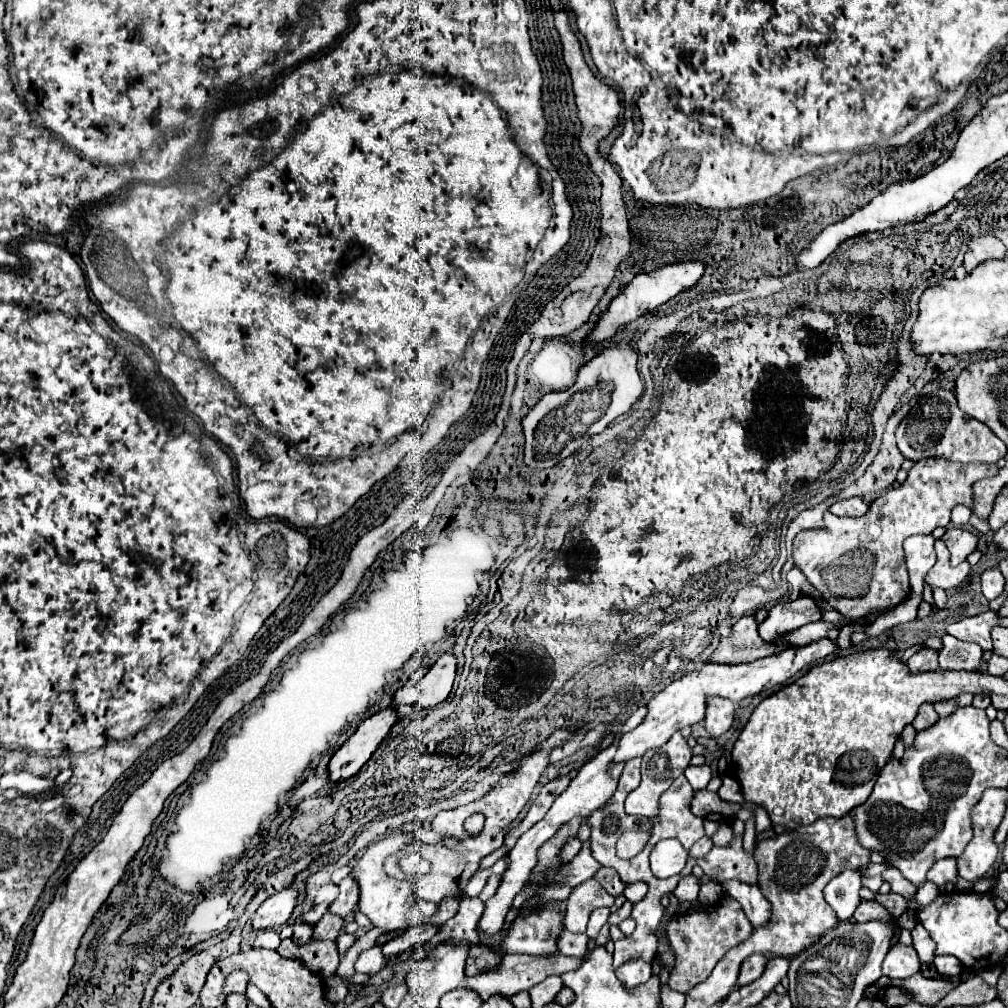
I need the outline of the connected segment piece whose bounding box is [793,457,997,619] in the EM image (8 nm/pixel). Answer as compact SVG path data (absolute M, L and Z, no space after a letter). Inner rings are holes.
M933 457L921 459L911 467L907 481L899 489L889 489L875 499L863 517L837 517L827 511L823 517L823 529L801 531L793 541L795 565L821 593L823 601L843 617L857 619L871 611L899 605L911 593L909 573L903 559L903 541L915 533L931 533L935 527L947 527L955 505L967 505L973 509L971 489L975 481L993 477L995 473L995 463L951 463ZM855 551L869 551L875 557L875 567L865 595L849 599L849 565L853 565Z

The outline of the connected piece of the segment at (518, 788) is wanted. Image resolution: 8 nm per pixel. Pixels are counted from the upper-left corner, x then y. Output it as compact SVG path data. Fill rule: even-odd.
M567 727L557 729L557 731L555 731L555 733L553 733L545 743L541 743L541 745L539 745L539 749L535 749L531 755L523 757L521 767L519 767L515 773L511 773L511 775L503 777L501 785L499 785L497 789L493 789L489 795L485 795L483 799L479 799L479 801L475 801L475 803L469 803L469 805L463 805L463 807L457 807L457 809L451 809L451 811L441 811L441 813L433 819L431 829L433 829L435 833L455 837L455 839L459 840L459 847L456 846L450 848L443 846L440 843L432 845L414 845L413 842L385 860L384 870L386 874L396 879L406 879L413 882L417 895L419 895L419 897L423 897L425 901L441 903L441 901L443 901L445 897L449 897L449 895L459 895L459 897L461 897L461 893L463 893L463 889L465 889L467 881L469 881L469 879L475 875L475 871L479 869L481 859L483 859L485 855L493 853L495 849L499 849L499 847L503 845L503 839L505 839L507 827L517 819L517 815L521 813L521 809L523 809L523 807L525 807L525 803L529 801L533 787L537 785L537 781L539 781L539 777L541 777L543 769L545 769L545 767L547 767L547 763L549 763L549 751L551 751L557 743L563 743L563 741L567 741L569 737L573 737L573 733L575 733L575 727L571 727L571 729L567 729ZM473 813L483 813L483 815L487 817L487 819L485 819L485 827L483 827L483 831L479 833L479 837L469 837L469 835L465 833L465 829L463 829L465 819L467 819L469 815L473 815ZM415 848L416 853L420 853L421 855L424 855L426 859L430 860L431 865L433 865L433 869L431 869L431 873L429 873L429 875L425 875L425 877L419 877L419 879L414 880L409 879L409 877L399 869L398 860L404 856L409 849Z

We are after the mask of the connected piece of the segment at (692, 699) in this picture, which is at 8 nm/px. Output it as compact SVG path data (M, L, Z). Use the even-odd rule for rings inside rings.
M821 639L821 641L809 643L805 647L787 649L783 653L779 653L779 655L771 655L771 657L765 657L765 659L759 659L759 661L753 661L753 663L727 665L727 663L711 663L711 661L707 661L701 667L697 667L697 669L685 673L683 677L675 679L671 685L667 685L661 693L657 693L649 701L647 719L637 729L633 729L631 733L625 733L621 737L615 761L629 761L629 759L635 759L635 757L643 757L643 753L647 749L663 745L675 731L703 721L707 699L723 697L723 699L731 699L735 703L743 701L745 697L753 697L753 695L759 695L761 691L775 689L775 687L787 683L805 665L821 661L821 659L825 659L827 655L831 655L835 651L837 651L837 647L835 647L835 643L831 639Z

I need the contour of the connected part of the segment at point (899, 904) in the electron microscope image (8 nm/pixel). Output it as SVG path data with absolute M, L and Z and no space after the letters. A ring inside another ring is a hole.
M877 893L877 901L879 901L895 919L899 919L899 917L907 911L907 899L901 897L901 895L897 895L897 893L887 893L887 895Z

